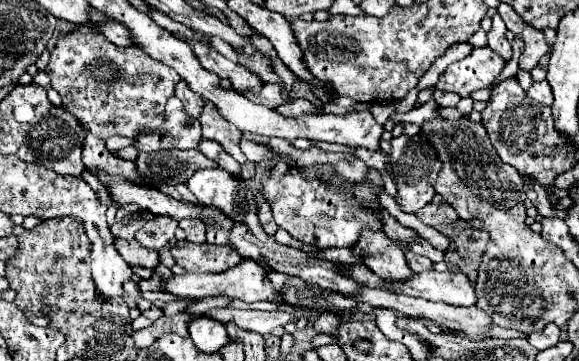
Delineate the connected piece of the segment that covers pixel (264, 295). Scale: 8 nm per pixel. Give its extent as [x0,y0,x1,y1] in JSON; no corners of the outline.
[164,259,282,303]

